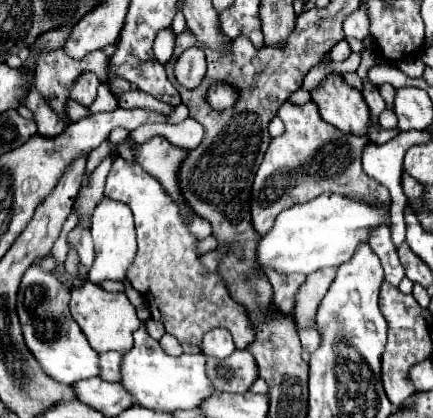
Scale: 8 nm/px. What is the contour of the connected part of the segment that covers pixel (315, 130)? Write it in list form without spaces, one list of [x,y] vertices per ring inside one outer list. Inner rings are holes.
[[[312,100],[302,106],[284,102],[278,116],[282,118],[286,130],[282,136],[270,140],[252,184],[252,226],[260,236],[270,230],[274,218],[284,208],[308,202],[326,192],[374,204],[388,204],[388,190],[362,172],[360,156],[362,146],[368,144],[366,138],[342,134],[338,128],[330,126],[326,120],[322,120]]]

